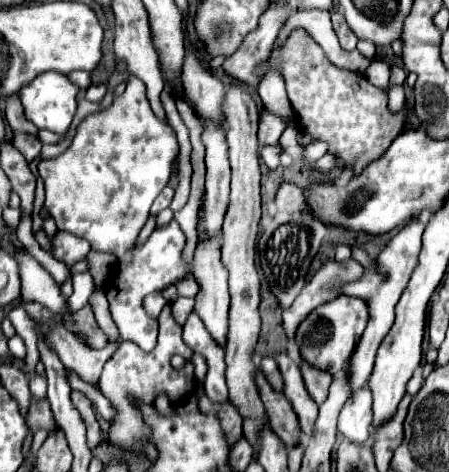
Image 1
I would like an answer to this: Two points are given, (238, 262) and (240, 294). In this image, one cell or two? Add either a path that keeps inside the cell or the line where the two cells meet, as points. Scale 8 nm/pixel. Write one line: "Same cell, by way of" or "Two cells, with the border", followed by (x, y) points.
Same cell, by way of (239, 278)

